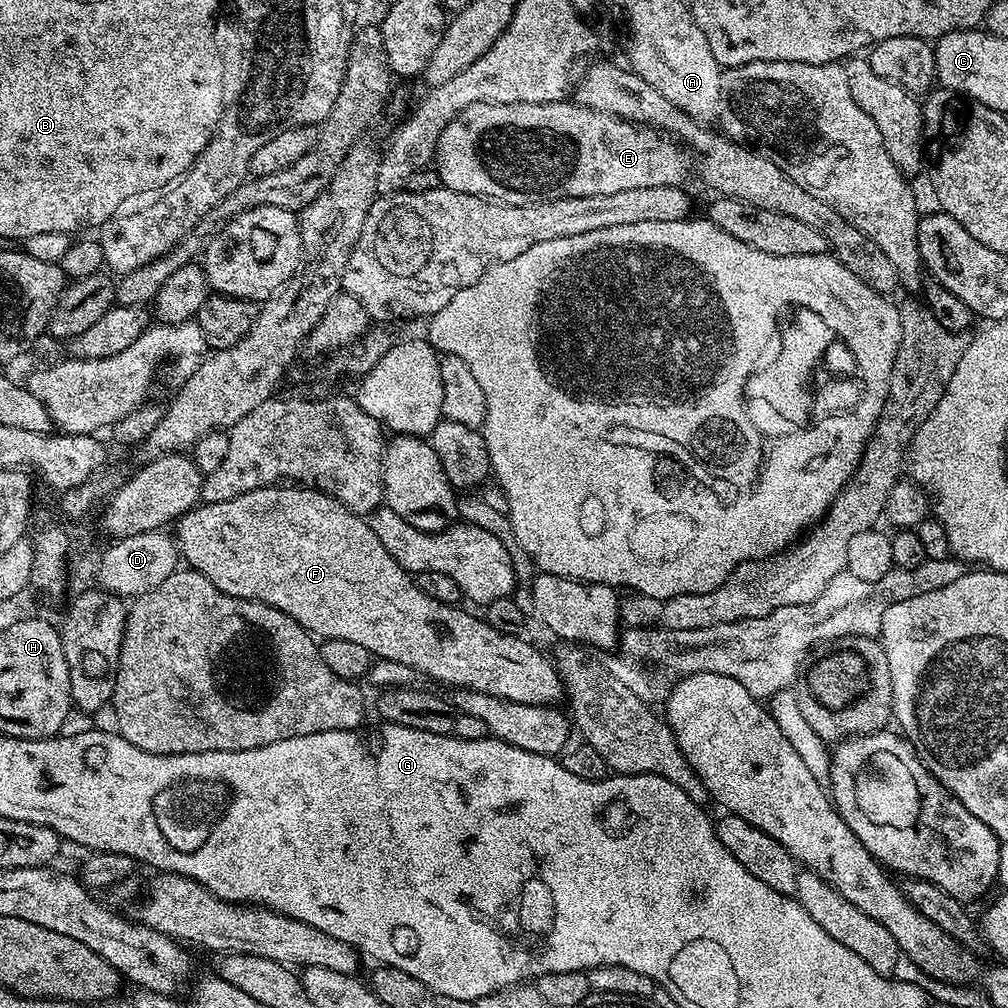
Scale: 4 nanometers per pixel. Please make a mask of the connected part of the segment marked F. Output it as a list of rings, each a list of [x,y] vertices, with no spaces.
[[[273,486],[250,490],[238,498],[230,498],[230,502],[201,503],[175,521],[175,528],[174,539],[178,545],[179,555],[187,567],[202,573],[207,580],[214,582],[214,586],[218,586],[218,590],[222,590],[226,594],[237,596],[243,600],[257,600],[263,604],[269,604],[271,608],[282,610],[287,616],[297,620],[313,637],[324,640],[358,642],[358,646],[366,646],[366,650],[370,650],[373,657],[390,662],[402,662],[402,666],[410,666],[414,671],[420,673],[421,677],[428,679],[429,676],[432,680],[453,684],[453,689],[456,690],[481,692],[523,704],[556,706],[561,703],[560,699],[562,701],[565,699],[566,684],[561,679],[555,663],[551,664],[534,645],[527,644],[524,638],[502,634],[490,627],[479,615],[471,616],[470,613],[463,612],[463,607],[443,604],[430,598],[430,594],[422,591],[419,583],[414,579],[413,573],[407,572],[405,568],[398,566],[398,562],[394,562],[394,558],[390,558],[386,546],[382,546],[382,542],[378,542],[378,534],[374,534],[371,523],[361,513],[350,511],[343,502],[334,499],[327,492],[319,491],[312,486]]]

